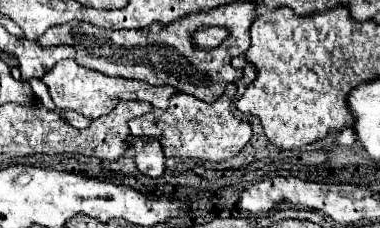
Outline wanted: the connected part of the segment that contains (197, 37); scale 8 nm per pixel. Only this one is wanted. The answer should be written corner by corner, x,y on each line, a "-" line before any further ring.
203,28
203,30
199,30
199,32
195,32
193,34
193,42
197,44
197,46
201,46
201,48
215,48
215,46
219,46
225,38
227,38
227,30
225,28

